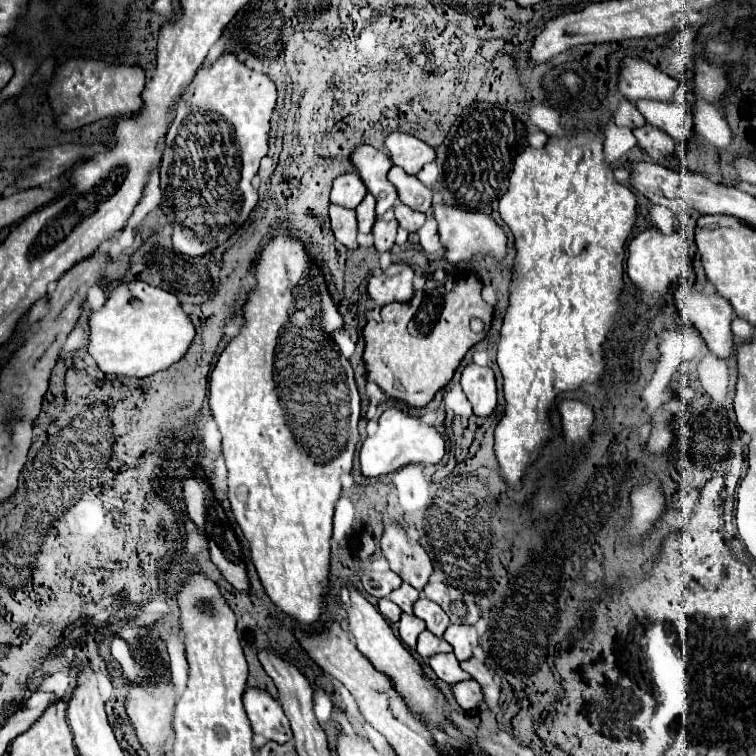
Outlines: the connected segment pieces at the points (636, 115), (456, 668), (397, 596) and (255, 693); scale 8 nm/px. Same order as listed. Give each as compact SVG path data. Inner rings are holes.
M625 97L619 101L617 109L613 111L613 119L615 119L617 127L627 125L627 127L635 129L635 127L639 127L639 125L645 125L643 115L641 115L641 113L637 111L637 107L635 107L631 101L627 101Z
M453 653L435 655L433 659L429 659L429 665L437 673L437 677L441 681L445 681L445 683L459 683L459 681L471 679L471 675L461 669L461 665L459 665L459 661L457 661L457 657Z
M403 583L399 589L395 589L389 599L393 603L397 603L405 613L413 613L413 603L417 601L419 597L419 591L415 587L409 587L409 583Z
M247 689L243 703L253 733L259 733L275 743L287 743L293 739L293 731L281 709L281 703L275 701L269 693L259 689Z

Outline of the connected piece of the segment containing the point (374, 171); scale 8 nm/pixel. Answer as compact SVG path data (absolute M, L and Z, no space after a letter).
M361 145L361 147L357 147L357 151L353 153L351 159L357 167L357 173L365 181L365 187L369 189L369 193L375 195L377 217L381 217L397 201L397 191L387 181L387 173L393 167L389 155L371 145Z

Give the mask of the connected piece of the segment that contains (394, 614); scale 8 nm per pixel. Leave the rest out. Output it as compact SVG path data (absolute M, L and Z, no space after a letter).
M381 599L379 601L379 611L381 611L381 615L389 621L389 623L397 623L399 619L401 619L401 609L397 607L397 605L393 605L389 599Z

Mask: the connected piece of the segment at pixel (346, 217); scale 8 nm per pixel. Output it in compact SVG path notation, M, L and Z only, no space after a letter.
M339 205L329 207L329 217L331 217L331 229L335 233L335 239L343 243L349 249L357 247L357 219L355 211Z

